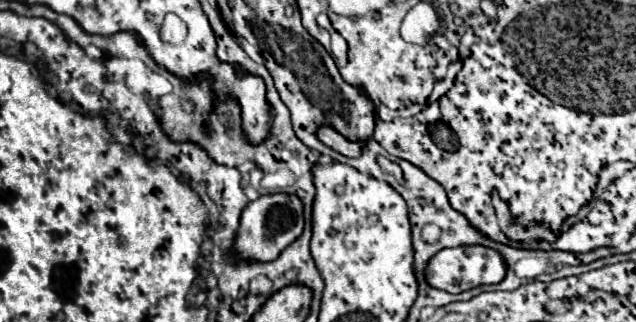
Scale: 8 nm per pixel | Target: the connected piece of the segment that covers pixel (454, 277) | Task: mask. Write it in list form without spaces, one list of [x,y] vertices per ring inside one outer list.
[[[464,245],[464,247],[454,247],[454,249],[442,249],[430,259],[428,269],[426,269],[428,283],[448,293],[462,293],[480,285],[500,283],[504,277],[506,277],[504,257],[498,251],[484,245]]]

